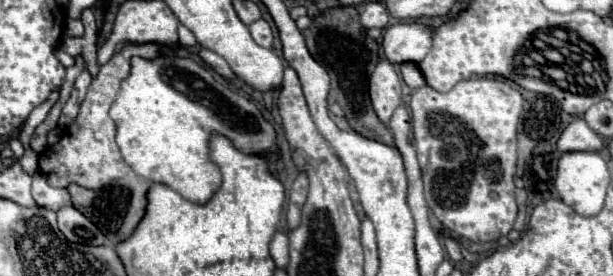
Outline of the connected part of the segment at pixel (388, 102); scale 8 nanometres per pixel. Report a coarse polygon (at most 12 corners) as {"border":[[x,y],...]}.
{"border":[[388,61],[370,75],[370,99],[388,125],[402,103],[402,83]]}

